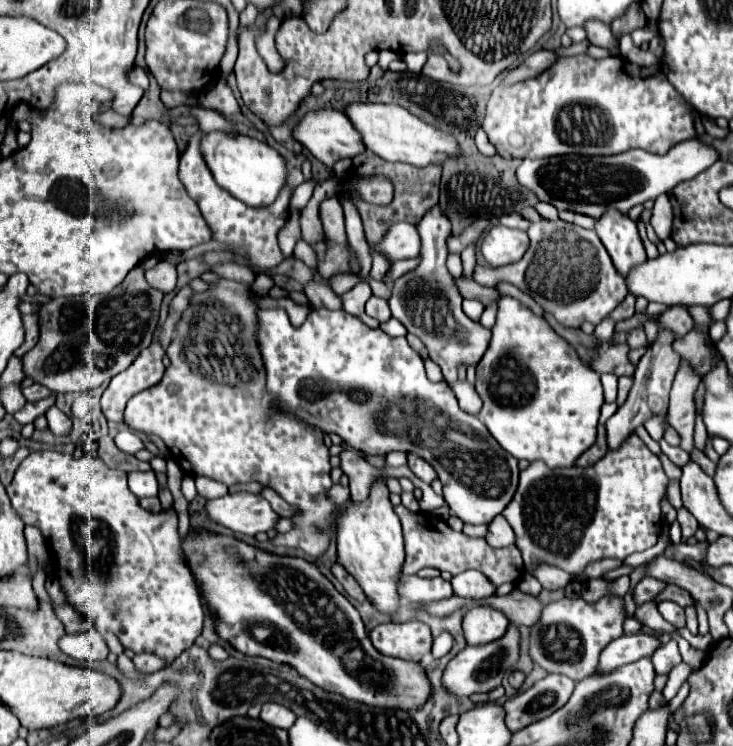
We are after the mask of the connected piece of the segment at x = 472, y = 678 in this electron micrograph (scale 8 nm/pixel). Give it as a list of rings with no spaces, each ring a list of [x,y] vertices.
[[[509,624],[507,632],[499,638],[493,640],[489,644],[481,644],[481,646],[465,646],[445,668],[443,674],[443,684],[449,688],[449,692],[457,694],[457,696],[471,696],[475,692],[489,692],[493,688],[497,688],[503,680],[503,676],[515,668],[515,664],[519,662],[519,628],[517,624]]]

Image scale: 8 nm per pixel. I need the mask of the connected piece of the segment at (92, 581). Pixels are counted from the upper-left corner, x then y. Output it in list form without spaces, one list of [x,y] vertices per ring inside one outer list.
[[[55,450],[31,452],[15,470],[7,494],[17,516],[25,524],[41,528],[69,604],[93,622],[97,630],[115,632],[121,644],[137,654],[161,654],[167,658],[167,664],[195,642],[203,630],[205,616],[195,578],[181,550],[175,510],[151,514],[139,506],[139,500],[129,490],[125,472],[107,468],[103,460],[89,454],[77,460]]]

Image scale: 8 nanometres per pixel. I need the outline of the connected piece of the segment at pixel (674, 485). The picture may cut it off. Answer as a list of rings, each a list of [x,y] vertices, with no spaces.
[[[669,480],[666,494],[670,504],[679,510],[681,508],[681,492],[678,480]]]

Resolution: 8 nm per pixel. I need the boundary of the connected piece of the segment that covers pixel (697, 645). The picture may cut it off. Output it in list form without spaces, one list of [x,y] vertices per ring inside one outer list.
[[[685,627],[678,629],[678,634],[688,640],[688,642],[691,644],[692,647],[695,649],[699,649],[702,651],[709,651],[711,649],[711,646],[715,644],[715,641],[713,640],[710,633],[702,635],[693,635],[691,632]]]

